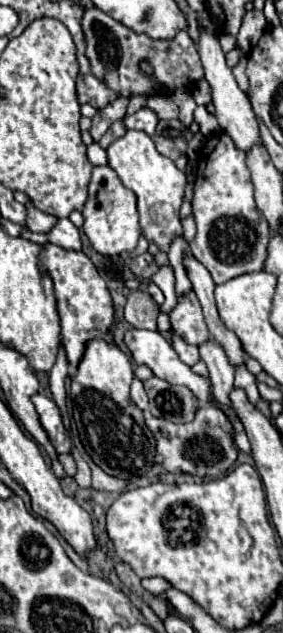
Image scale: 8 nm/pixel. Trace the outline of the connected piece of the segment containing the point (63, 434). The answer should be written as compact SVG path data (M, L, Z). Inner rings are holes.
M37 393L31 397L33 405L35 405L35 411L37 411L37 417L39 417L39 423L41 427L45 429L49 441L53 443L55 451L57 453L69 453L72 448L71 439L69 439L69 433L67 429L63 427L63 421L61 421L61 413L59 413L59 407L55 405L53 399Z

